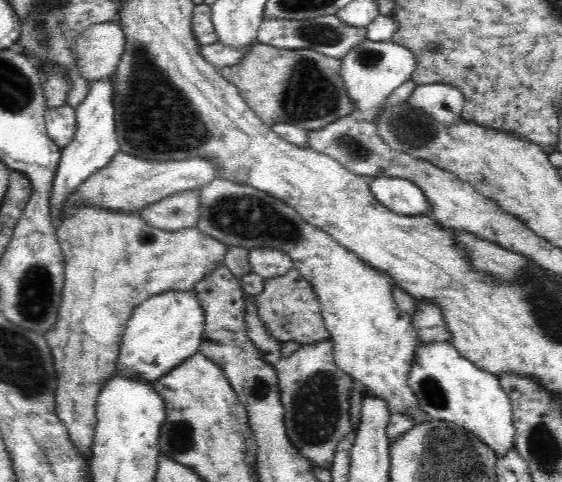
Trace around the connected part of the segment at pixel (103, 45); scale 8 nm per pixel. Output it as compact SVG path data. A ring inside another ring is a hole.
M117 19L92 24L83 30L74 49L81 76L91 82L111 77L119 64L125 44L124 32Z

